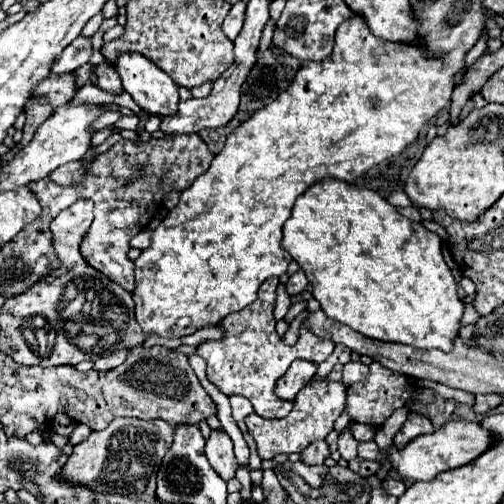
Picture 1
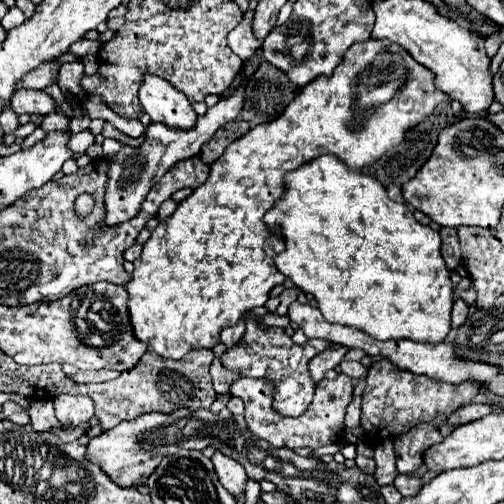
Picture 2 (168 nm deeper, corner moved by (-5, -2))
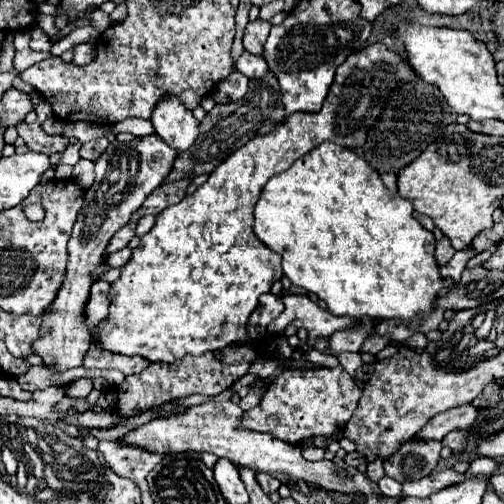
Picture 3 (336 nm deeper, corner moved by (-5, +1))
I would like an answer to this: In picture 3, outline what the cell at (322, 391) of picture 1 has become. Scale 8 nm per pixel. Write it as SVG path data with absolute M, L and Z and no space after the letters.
M340 365L308 371L288 369L268 387L262 401L242 415L242 425L250 431L270 433L290 445L302 445L310 437L342 431L350 421L360 395L362 389Z

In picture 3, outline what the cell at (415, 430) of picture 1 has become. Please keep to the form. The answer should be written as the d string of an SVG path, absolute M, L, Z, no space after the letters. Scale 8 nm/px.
M406 441L390 459L384 461L384 473L398 483L416 481L430 475L440 459L438 441Z

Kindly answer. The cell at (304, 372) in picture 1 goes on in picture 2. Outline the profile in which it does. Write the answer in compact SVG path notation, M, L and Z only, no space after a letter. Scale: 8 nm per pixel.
M336 346L336 348L332 348L332 350L326 350L326 352L318 354L318 356L314 356L314 358L308 362L308 372L310 372L312 380L314 380L314 382L320 382L328 370L332 370L332 368L336 368L336 366L340 364L340 360L344 358L346 352L348 352L348 348Z

